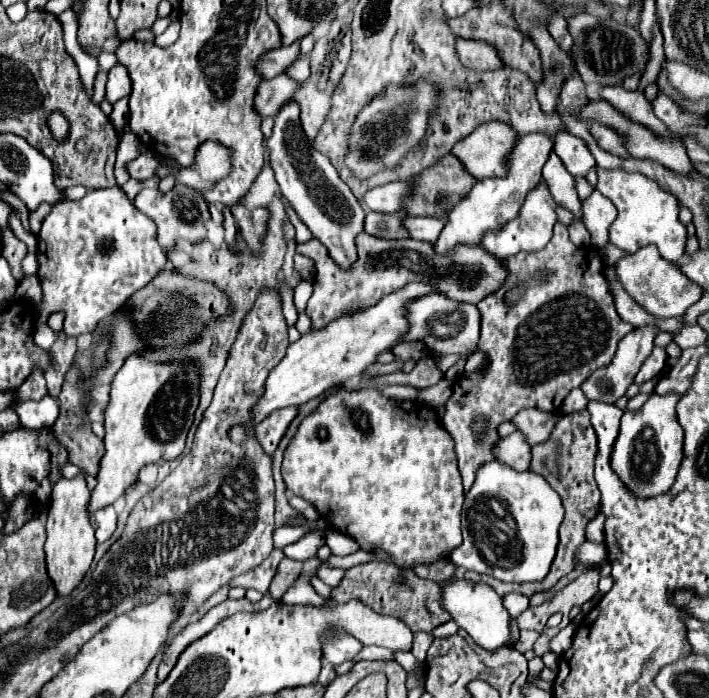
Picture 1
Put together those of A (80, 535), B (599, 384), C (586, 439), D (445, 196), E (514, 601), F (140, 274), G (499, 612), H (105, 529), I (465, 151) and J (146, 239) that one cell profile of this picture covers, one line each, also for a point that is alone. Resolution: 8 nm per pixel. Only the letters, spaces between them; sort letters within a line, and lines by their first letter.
A
B
C
D
E
F J
G
H
I

